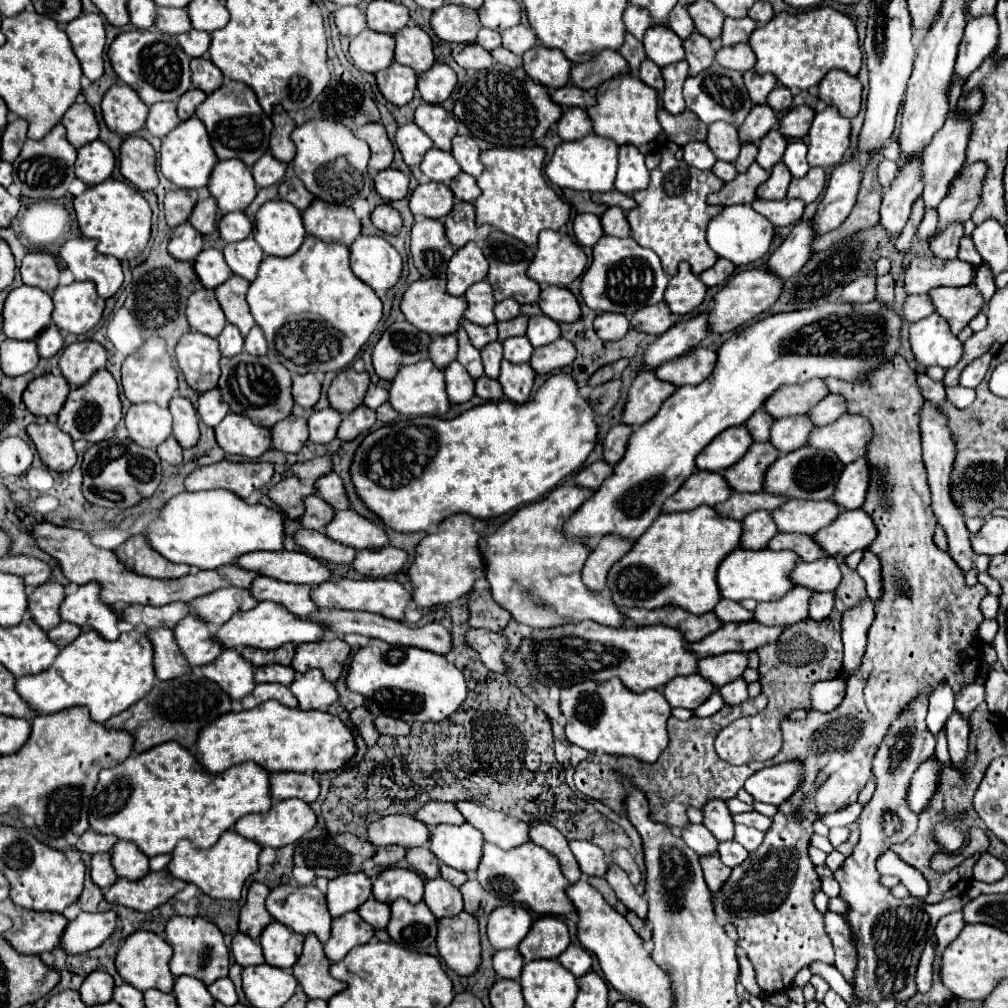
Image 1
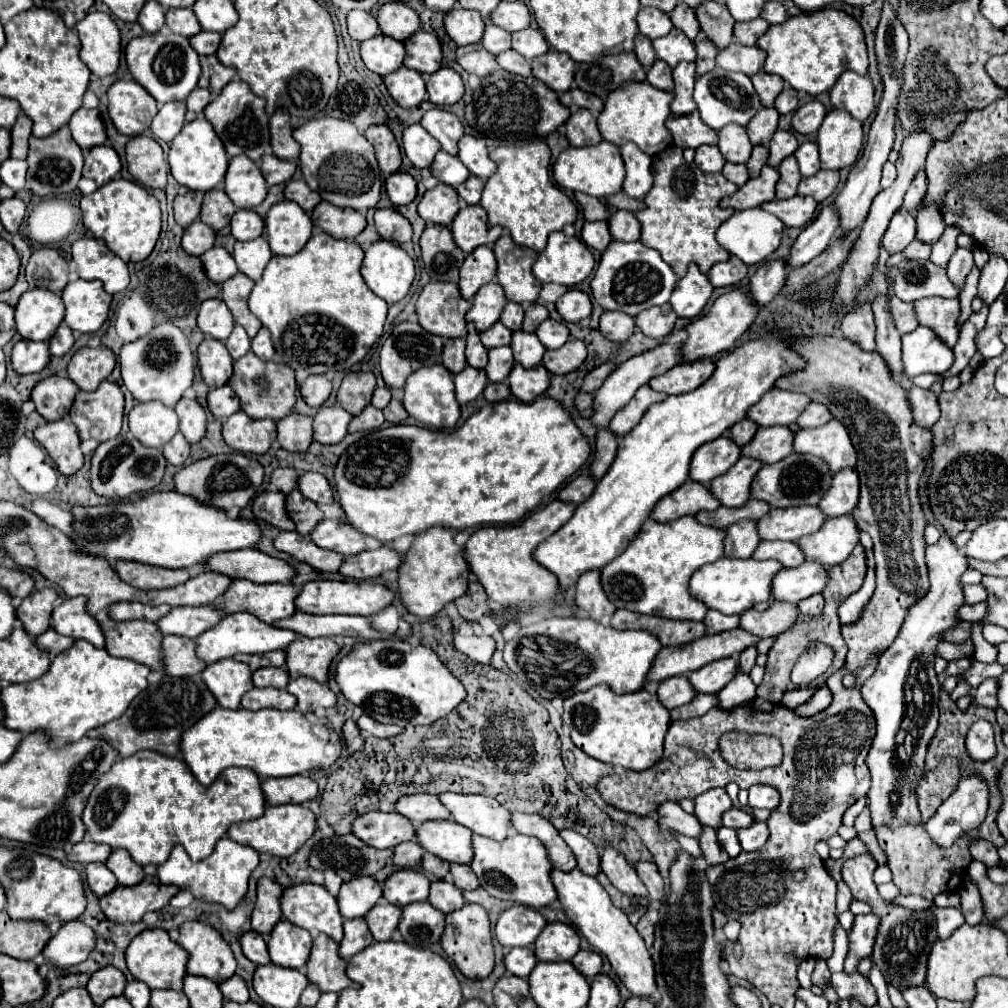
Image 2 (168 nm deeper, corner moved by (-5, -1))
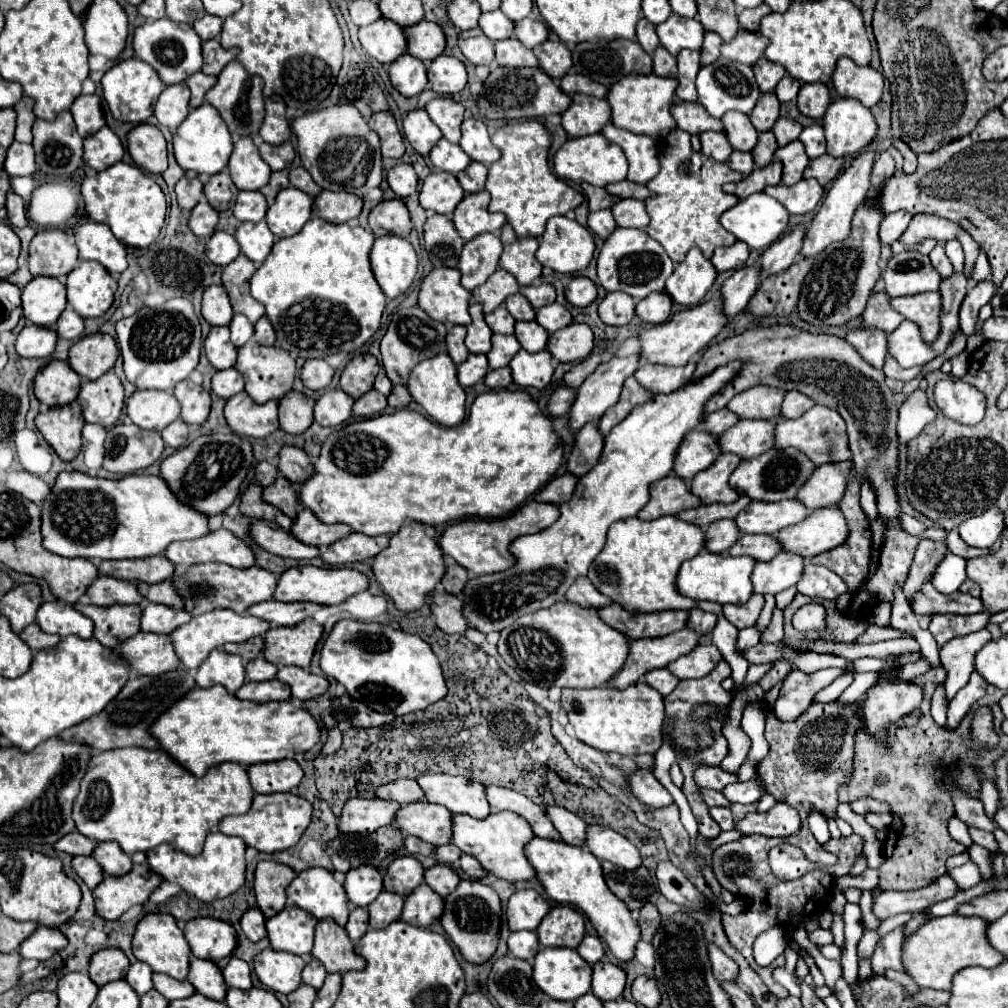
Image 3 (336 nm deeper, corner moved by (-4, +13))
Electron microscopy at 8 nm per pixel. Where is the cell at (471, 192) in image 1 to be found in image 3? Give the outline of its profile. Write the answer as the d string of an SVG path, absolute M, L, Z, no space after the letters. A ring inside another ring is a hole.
M470 163L468 169L460 171L456 177L462 185L462 189L466 193L476 193L476 191L482 191L484 189L484 181L486 181L486 175L488 175L488 169L482 165L482 163Z

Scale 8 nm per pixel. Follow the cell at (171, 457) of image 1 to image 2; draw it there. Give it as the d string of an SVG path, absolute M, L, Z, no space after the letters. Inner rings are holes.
M177 433L165 447L163 447L163 455L171 465L183 465L185 459L189 457L189 443L185 441L185 437L181 433Z

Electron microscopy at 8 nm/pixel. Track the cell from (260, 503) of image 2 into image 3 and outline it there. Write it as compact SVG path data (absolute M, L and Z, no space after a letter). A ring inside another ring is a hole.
M248 485L246 491L242 493L242 503L240 503L240 511L248 517L258 517L258 519L266 519L266 521L274 521L276 525L280 525L282 529L290 529L292 527L292 519L288 515L284 515L280 509L272 507L270 503L266 503L262 499L262 487L260 485Z

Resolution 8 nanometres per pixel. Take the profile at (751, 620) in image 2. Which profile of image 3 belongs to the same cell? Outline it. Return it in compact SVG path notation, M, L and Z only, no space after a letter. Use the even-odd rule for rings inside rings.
M752 595L746 603L740 605L724 605L724 617L736 627L736 629L746 629L752 627L762 611L764 597L762 595Z

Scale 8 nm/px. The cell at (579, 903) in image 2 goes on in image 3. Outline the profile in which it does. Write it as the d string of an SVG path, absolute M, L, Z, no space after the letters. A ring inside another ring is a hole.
M534 837L526 845L526 857L536 869L538 879L542 881L546 893L556 903L572 905L580 913L588 917L592 927L596 929L598 937L608 945L612 955L618 961L632 961L636 953L636 945L640 941L640 925L632 919L630 909L620 901L606 885L602 877L600 861L586 849L586 847L572 847L564 845L562 841L544 841Z

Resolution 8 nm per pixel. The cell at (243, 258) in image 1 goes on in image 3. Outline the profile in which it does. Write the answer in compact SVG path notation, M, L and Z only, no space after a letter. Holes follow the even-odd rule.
M266 221L258 223L242 223L236 231L236 239L240 243L240 251L258 267L264 263L268 257L272 245L274 245L274 235L268 229Z

